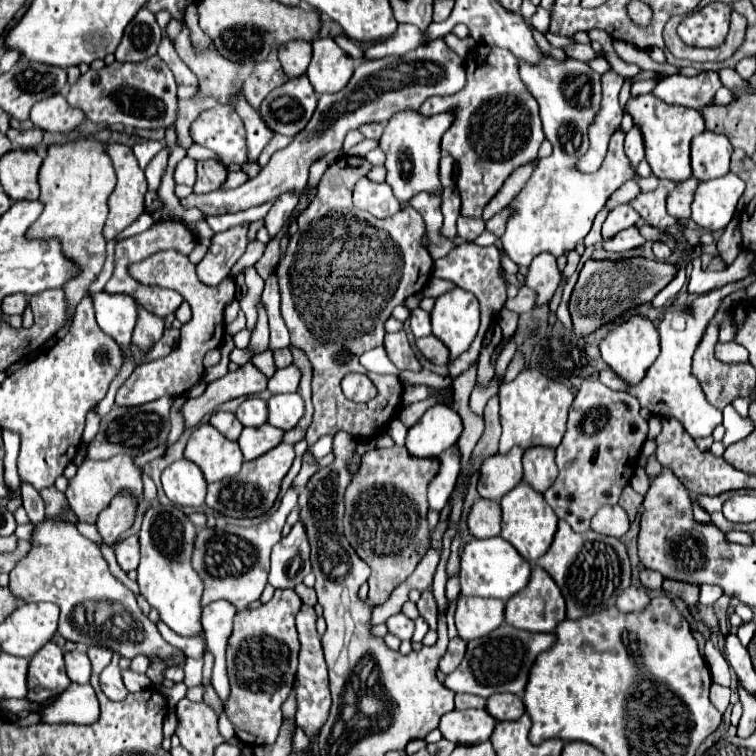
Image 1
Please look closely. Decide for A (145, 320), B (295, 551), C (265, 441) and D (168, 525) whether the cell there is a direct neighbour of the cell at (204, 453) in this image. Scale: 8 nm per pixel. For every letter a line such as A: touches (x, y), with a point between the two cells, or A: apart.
A: apart
B: apart
C: touches (240, 451)
D: apart

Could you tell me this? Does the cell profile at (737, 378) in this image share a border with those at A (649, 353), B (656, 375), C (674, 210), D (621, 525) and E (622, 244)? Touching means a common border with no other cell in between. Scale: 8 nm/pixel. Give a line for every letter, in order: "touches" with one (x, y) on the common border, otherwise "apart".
A: apart
B: touches (694, 353)
C: apart
D: apart
E: apart

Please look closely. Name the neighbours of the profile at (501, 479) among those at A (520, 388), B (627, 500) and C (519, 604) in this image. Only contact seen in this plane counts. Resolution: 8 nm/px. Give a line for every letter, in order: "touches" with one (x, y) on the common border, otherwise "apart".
A: touches (511, 448)
B: apart
C: apart

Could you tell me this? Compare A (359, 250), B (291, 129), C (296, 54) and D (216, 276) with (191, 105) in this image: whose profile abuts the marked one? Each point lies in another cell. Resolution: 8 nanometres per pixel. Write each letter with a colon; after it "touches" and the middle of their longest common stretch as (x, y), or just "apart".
A: apart
B: apart
C: apart
D: apart

